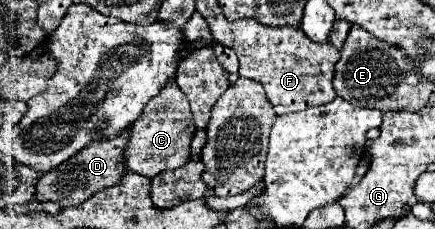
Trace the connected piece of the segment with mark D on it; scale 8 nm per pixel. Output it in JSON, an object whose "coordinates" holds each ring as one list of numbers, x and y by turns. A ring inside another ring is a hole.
{"coordinates":[[124,130,112,140,96,140,84,146,76,156,62,162,58,168,44,172,36,184,36,202,58,202,60,206,78,206,92,198,96,192,120,184,122,176,128,172,124,164,124,148,130,140,130,132]]}

